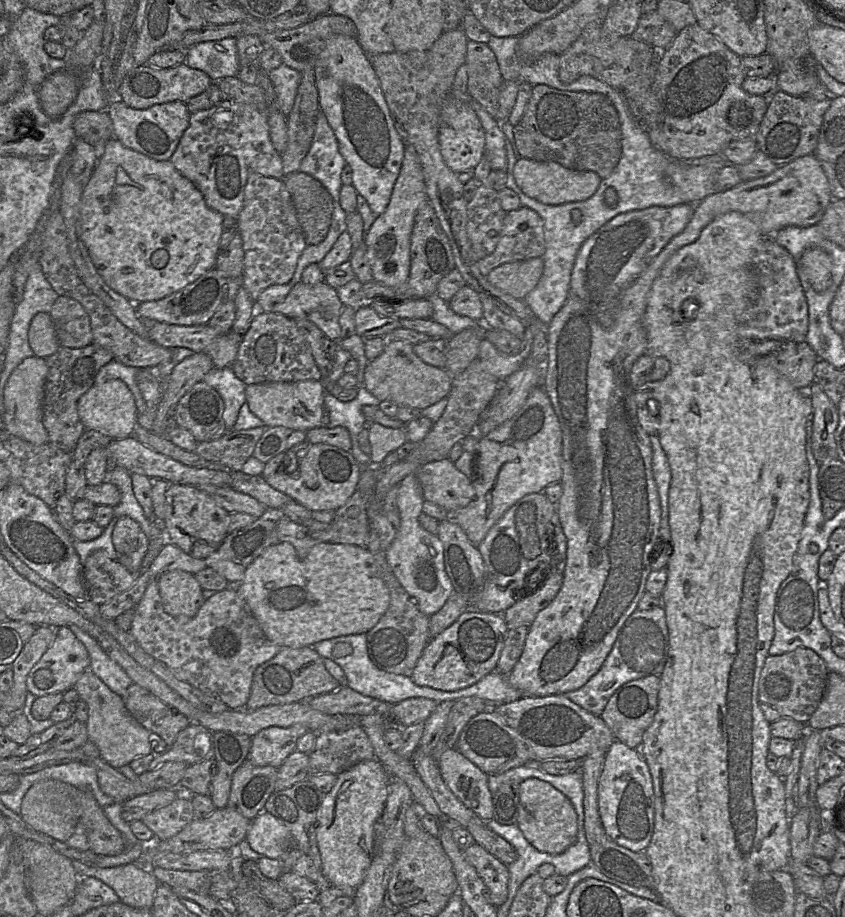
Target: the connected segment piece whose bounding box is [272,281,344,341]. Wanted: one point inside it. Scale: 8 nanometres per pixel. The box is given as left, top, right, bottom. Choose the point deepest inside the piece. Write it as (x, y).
(319, 304)

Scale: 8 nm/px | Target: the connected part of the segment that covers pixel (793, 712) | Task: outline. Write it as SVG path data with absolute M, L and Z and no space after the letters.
M798 647L781 655L768 655L760 675L758 701L768 722L790 717L801 723L808 723L820 704L828 677L824 660L812 649Z

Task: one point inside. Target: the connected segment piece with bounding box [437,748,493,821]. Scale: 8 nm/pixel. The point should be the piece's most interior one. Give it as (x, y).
(467, 782)

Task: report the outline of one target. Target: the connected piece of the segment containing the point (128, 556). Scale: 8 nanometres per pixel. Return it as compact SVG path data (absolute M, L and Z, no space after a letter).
M128 516L120 517L112 532L112 542L117 561L131 572L140 571L148 550L149 538L139 523Z

